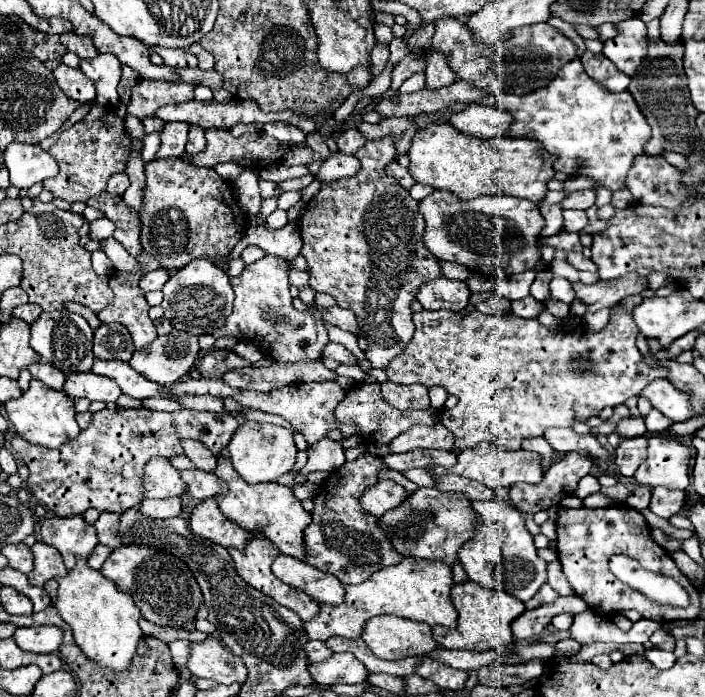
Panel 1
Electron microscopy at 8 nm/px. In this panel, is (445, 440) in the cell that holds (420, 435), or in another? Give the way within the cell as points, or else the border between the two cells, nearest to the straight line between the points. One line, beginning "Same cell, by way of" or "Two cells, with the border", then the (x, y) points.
Same cell, by way of (435, 435)

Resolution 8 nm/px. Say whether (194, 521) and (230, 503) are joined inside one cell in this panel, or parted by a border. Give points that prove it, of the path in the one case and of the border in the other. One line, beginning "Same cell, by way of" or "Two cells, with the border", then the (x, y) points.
Two cells, with the border (216, 497), (221, 512), (227, 518), (236, 522), (236, 525), (248, 530), (250, 535)

